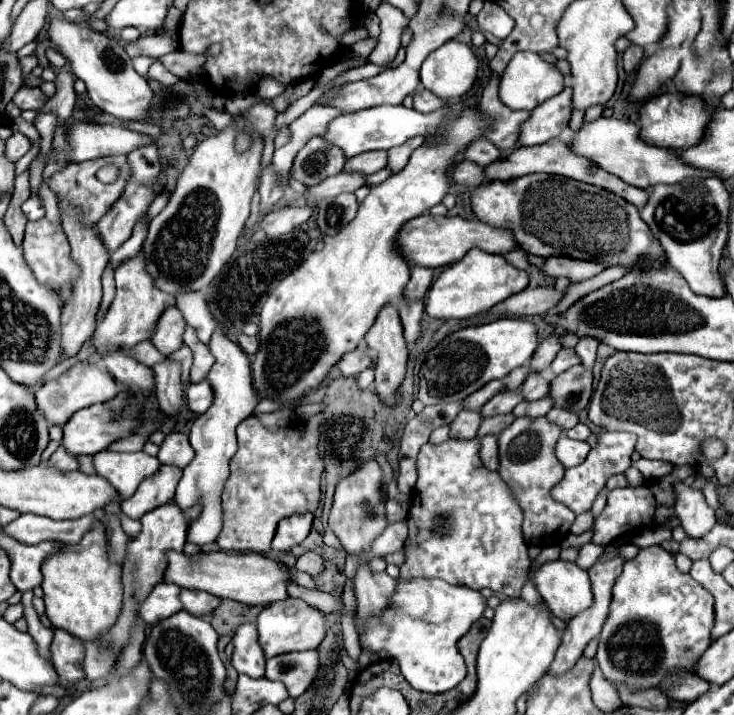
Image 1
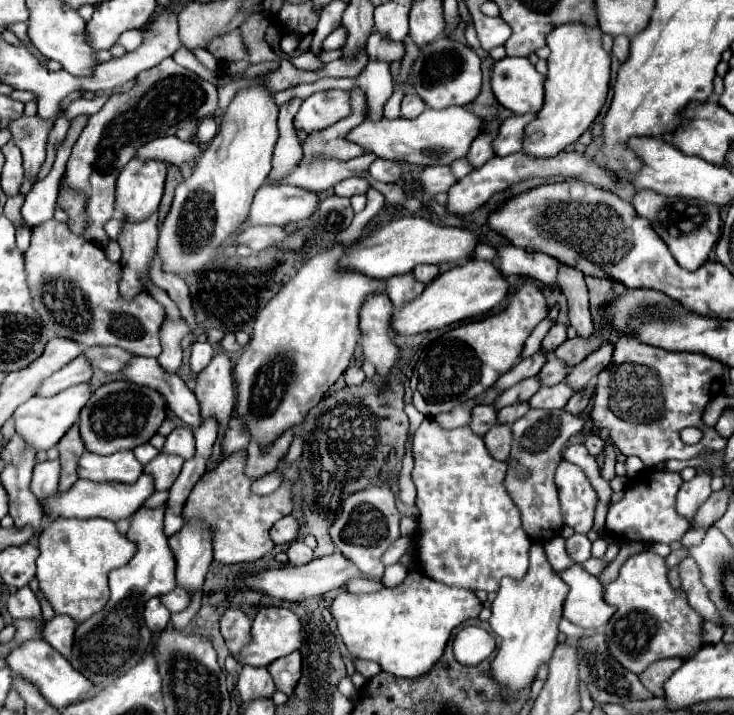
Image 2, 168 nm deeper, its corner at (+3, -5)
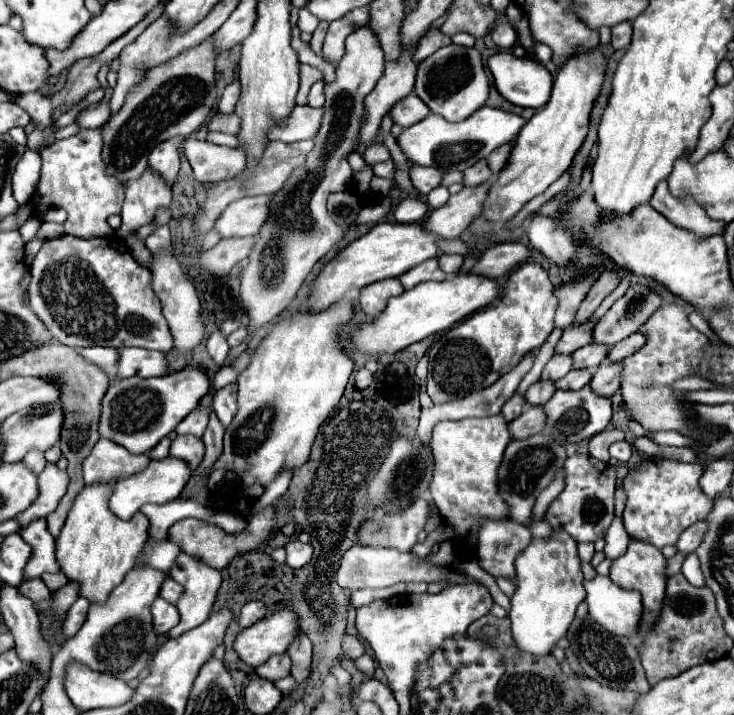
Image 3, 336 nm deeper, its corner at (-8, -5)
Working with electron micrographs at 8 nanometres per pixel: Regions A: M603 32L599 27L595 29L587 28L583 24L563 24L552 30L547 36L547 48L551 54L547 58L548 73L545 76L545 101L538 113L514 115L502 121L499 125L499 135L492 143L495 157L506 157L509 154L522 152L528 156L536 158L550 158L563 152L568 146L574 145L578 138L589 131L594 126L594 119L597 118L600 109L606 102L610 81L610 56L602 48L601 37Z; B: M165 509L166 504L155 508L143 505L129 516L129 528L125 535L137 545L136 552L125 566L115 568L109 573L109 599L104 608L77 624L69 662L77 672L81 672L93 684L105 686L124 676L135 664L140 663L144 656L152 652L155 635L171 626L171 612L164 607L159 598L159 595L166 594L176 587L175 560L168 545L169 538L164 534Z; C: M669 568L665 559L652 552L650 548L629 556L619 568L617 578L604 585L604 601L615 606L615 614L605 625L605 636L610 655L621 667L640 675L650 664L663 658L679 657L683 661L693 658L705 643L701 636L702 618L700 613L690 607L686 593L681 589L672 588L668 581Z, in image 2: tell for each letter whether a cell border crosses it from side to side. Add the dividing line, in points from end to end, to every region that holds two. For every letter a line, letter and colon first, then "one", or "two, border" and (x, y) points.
A: two, border (535, 115), (523, 128), (521, 150)
B: two, border (158, 596), (153, 596), (144, 605), (142, 612), (143, 620), (147, 627), (155, 634)
C: one

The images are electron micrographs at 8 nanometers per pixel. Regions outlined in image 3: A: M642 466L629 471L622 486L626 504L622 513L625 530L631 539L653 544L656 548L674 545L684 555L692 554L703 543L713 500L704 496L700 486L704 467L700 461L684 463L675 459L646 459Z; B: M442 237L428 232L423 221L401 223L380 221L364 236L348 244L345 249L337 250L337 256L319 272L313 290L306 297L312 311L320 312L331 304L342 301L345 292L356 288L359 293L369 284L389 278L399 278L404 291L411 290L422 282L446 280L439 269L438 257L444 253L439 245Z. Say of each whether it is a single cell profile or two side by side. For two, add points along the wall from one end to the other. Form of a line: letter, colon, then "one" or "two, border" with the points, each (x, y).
A: two, border (705, 519), (699, 519), (691, 523), (680, 534), (674, 545)
B: two, border (437, 259), (426, 259), (398, 277)

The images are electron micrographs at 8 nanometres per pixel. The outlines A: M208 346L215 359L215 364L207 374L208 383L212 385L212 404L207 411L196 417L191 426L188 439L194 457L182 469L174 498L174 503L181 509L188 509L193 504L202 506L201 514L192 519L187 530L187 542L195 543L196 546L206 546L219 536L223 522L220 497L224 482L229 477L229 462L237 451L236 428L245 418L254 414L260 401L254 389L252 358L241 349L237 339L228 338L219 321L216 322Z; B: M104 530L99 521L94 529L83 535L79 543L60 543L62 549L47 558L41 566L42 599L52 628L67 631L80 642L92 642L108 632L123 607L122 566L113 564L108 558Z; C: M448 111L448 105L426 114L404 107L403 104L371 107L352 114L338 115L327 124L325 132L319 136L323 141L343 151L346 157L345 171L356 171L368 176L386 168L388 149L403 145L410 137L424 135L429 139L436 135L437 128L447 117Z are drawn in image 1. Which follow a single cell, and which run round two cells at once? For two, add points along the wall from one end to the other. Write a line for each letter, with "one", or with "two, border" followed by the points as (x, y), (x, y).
A: one
B: one
C: two, border (387, 150), (370, 150), (346, 159)

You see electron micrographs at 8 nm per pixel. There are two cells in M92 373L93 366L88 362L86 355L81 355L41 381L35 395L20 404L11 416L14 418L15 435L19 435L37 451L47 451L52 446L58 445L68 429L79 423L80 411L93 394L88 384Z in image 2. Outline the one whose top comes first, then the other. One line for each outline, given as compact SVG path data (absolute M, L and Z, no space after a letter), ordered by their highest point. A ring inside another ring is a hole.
M81 355L41 381L35 390L35 396L50 397L71 386L88 383L93 376L92 373L93 366L88 362L86 355Z
M82 383L50 397L32 395L32 398L20 404L11 416L14 418L15 435L19 435L24 442L37 451L47 451L52 446L58 445L68 429L79 423L80 411L93 394L90 387L88 383Z

